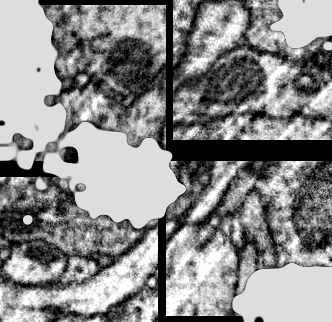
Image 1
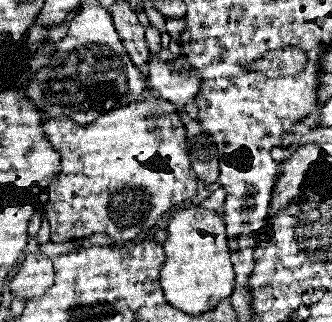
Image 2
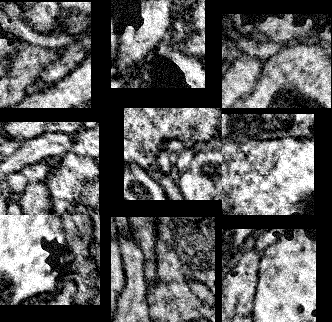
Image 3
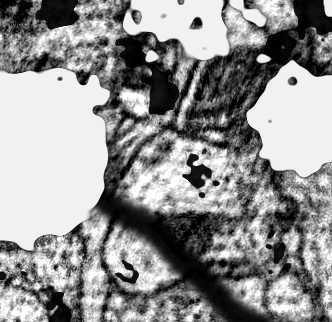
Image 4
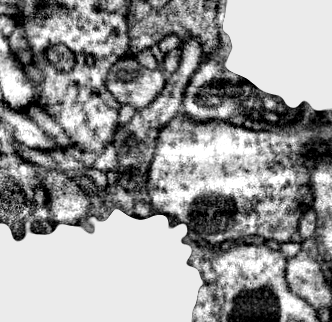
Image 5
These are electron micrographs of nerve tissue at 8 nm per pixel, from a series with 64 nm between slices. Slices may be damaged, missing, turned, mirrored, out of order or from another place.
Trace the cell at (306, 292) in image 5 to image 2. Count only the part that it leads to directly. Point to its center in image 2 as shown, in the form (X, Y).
(35, 277)

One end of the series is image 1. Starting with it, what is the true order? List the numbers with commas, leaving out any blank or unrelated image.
1, 3, 5, 4, 2

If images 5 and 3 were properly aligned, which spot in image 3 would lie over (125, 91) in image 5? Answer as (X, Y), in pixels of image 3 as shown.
(209, 188)

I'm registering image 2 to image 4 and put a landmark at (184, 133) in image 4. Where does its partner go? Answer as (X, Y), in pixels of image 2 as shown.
(138, 107)

